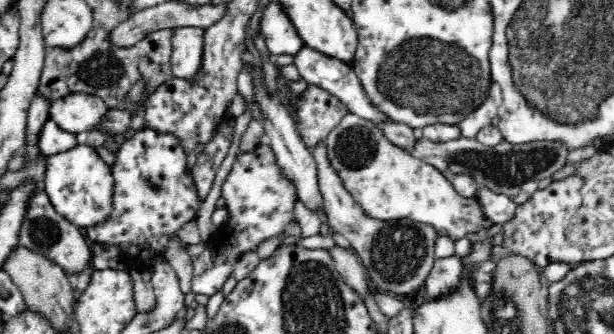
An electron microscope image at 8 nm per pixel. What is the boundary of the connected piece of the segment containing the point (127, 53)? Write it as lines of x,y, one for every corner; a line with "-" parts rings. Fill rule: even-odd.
97,26
75,48
48,47
41,72
39,95
43,99
54,101
72,93
93,94
103,99
109,109
131,109
130,112
135,116
142,103
147,100
147,94
174,77
171,37
172,29
165,28
147,34
145,39
137,41
133,47
118,48
110,41
110,31
-
137,82
146,82
146,90
141,100
134,104
129,99
129,90

